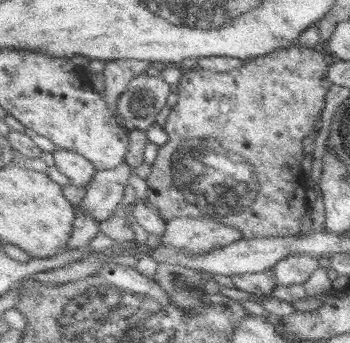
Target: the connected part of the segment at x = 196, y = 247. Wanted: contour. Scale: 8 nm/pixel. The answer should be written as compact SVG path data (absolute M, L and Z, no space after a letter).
M199 218L172 219L167 222L167 230L162 234L163 244L192 256L230 246L243 238L244 233L237 226Z

